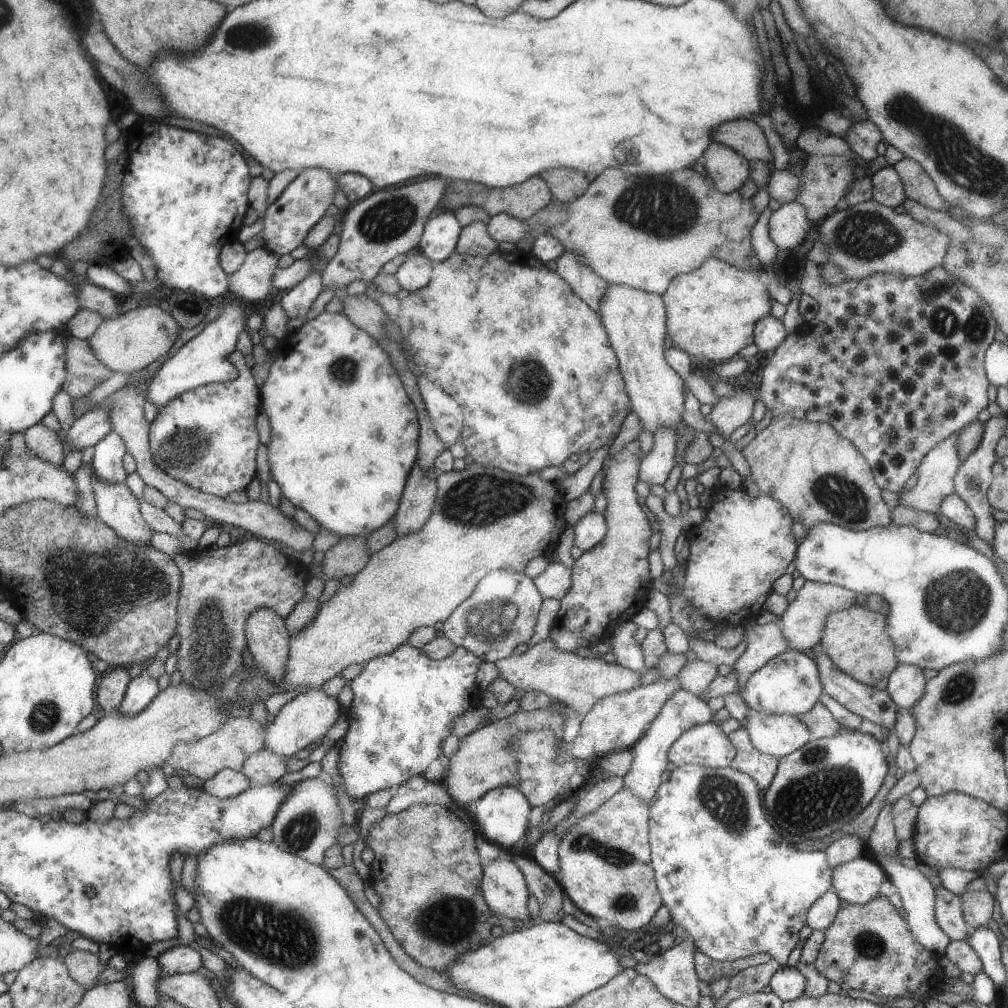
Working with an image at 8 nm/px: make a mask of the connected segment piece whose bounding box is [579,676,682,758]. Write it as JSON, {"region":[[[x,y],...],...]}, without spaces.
{"region":[[[674,676],[670,680],[659,680],[649,685],[640,685],[628,692],[616,692],[612,696],[606,696],[581,718],[579,732],[594,738],[595,753],[599,758],[620,750],[632,750],[635,744],[647,734],[648,727],[654,722],[664,704],[676,694],[676,690],[682,690],[682,686],[677,676]]]}

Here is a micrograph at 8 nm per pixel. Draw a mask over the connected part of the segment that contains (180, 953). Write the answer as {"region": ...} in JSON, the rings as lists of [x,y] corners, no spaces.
{"region":[[[188,945],[176,946],[158,956],[161,970],[169,975],[196,973],[203,966],[202,955]]]}

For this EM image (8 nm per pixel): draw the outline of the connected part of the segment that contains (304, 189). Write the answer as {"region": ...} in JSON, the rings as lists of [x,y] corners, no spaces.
{"region":[[[317,168],[300,170],[296,180],[292,180],[292,182],[286,186],[286,190],[284,190],[273,203],[269,203],[267,206],[265,215],[262,218],[265,224],[262,230],[262,234],[264,234],[263,246],[266,246],[270,252],[278,254],[279,257],[281,255],[288,255],[292,250],[298,248],[298,246],[304,243],[311,228],[326,215],[328,208],[332,204],[335,204],[335,198],[338,192],[338,181],[330,171]]]}

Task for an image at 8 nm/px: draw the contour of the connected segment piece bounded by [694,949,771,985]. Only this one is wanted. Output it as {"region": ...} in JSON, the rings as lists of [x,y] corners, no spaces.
{"region":[[[696,949],[695,969],[698,976],[704,982],[712,984],[719,978],[730,978],[738,975],[744,968],[756,966],[759,964],[767,963],[771,956],[766,953],[755,954],[752,956],[745,956],[743,959],[733,960],[732,962],[720,962],[709,957],[707,953],[700,952]]]}

